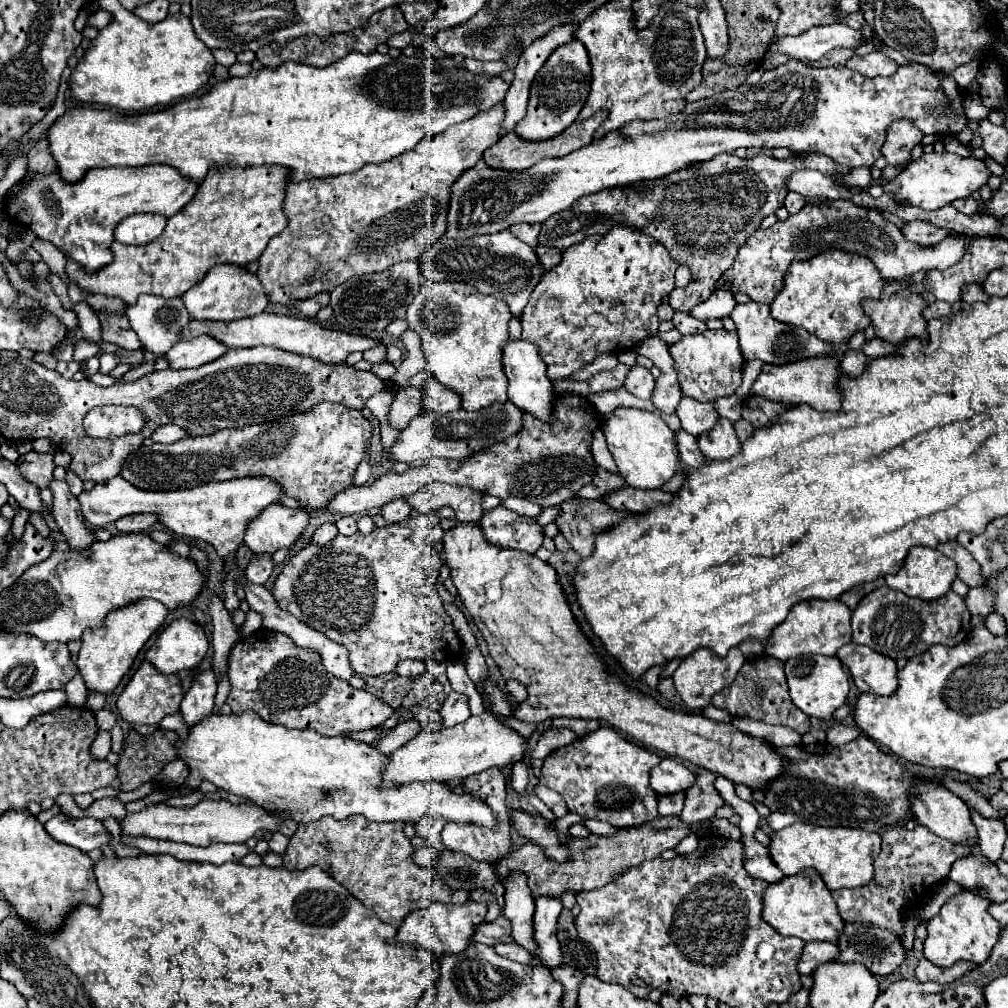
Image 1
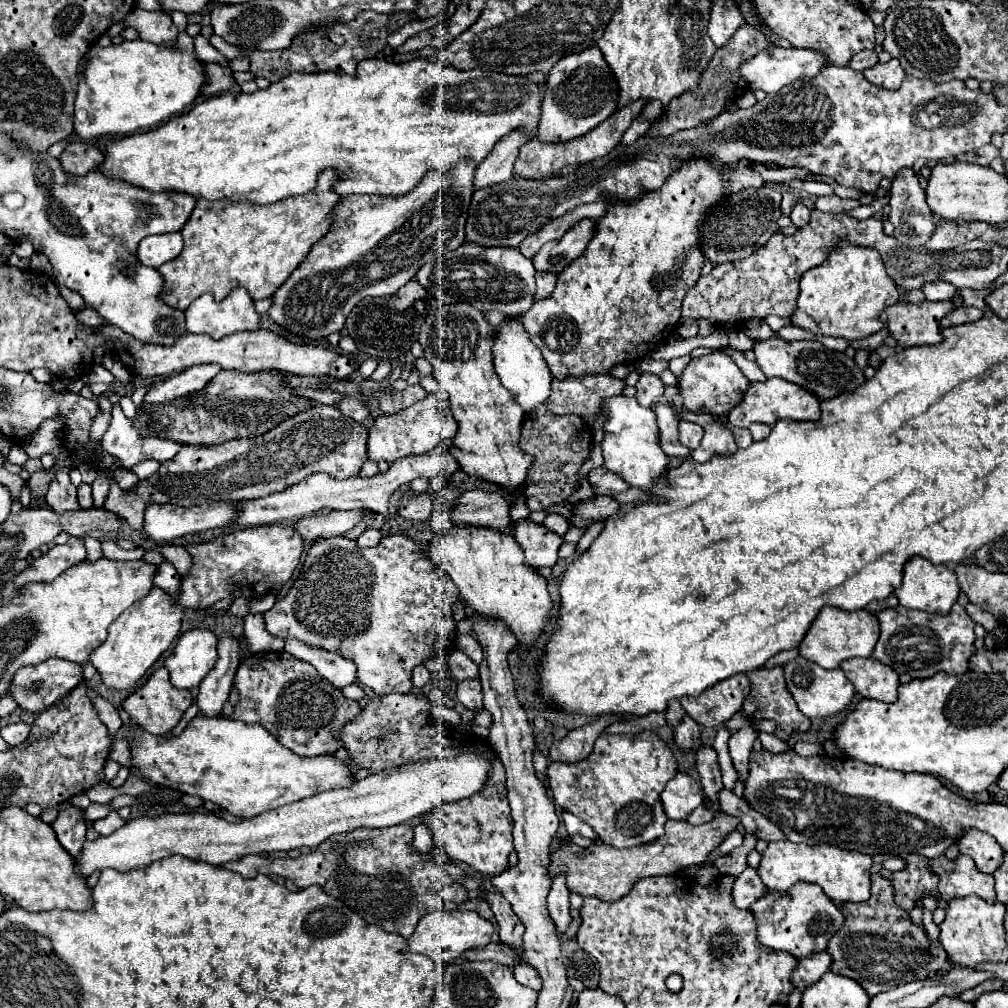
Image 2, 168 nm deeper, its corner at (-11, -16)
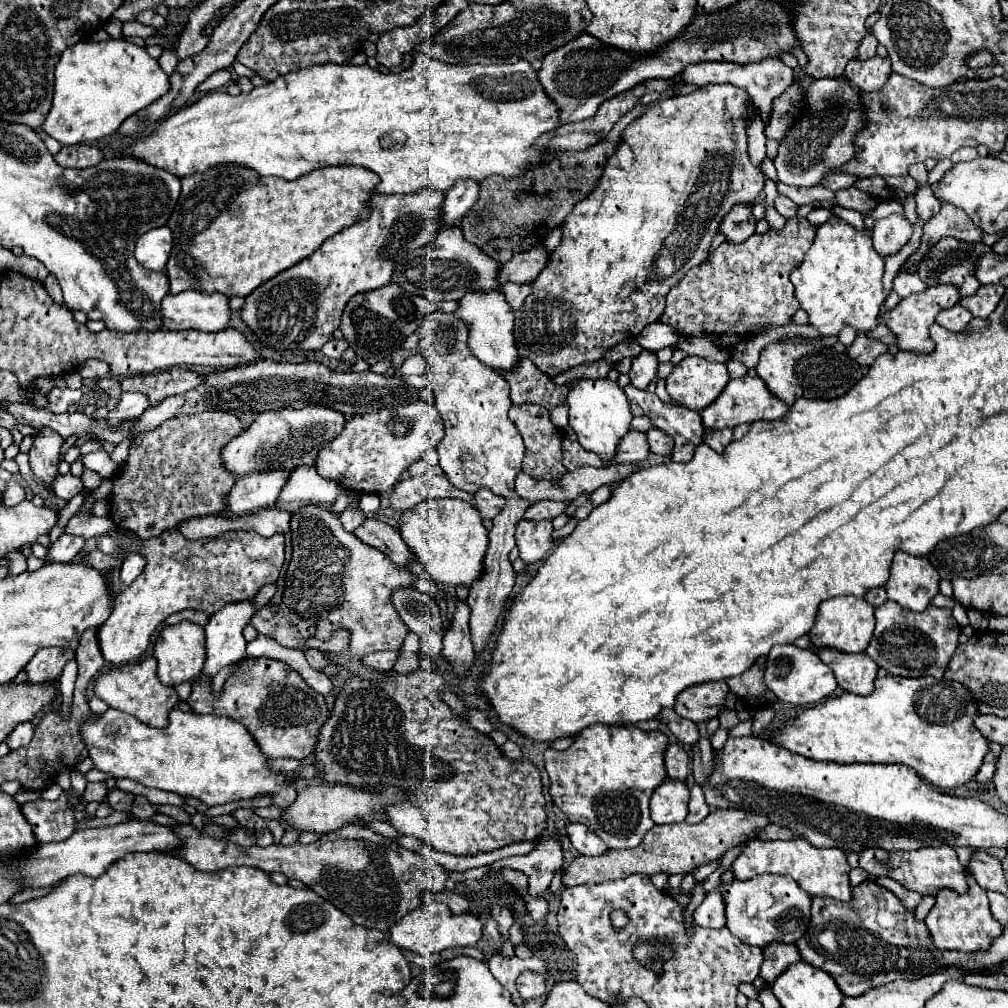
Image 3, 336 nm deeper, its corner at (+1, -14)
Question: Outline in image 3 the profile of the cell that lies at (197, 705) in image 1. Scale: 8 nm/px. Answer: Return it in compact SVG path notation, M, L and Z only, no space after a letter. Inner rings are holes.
M250 600L234 602L218 610L206 624L206 664L202 678L212 680L222 668L246 658L246 640L242 628L256 612Z

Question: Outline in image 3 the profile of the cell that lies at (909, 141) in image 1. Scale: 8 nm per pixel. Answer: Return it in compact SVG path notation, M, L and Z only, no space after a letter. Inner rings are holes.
M890 214L888 218L880 218L872 230L872 242L878 254L888 256L896 254L912 236L912 224L902 214Z

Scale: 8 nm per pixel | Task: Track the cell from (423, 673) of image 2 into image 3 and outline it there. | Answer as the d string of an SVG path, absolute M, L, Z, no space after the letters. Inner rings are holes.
M409 632L400 648L400 658L398 662L394 664L394 672L400 672L400 674L410 674L414 670L418 670L420 666L419 651L419 638L416 634Z

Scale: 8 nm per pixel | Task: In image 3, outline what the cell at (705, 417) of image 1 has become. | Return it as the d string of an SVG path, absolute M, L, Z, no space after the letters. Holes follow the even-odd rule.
M648 430L648 444L650 444L650 450L654 454L662 454L662 456L670 456L672 454L672 438L670 434L664 434L662 430Z

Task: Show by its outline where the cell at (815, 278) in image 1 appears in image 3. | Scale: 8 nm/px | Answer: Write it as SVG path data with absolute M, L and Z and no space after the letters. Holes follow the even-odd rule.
M832 216L816 230L814 244L804 262L790 274L796 286L796 300L808 312L808 322L822 336L836 336L842 328L852 326L858 332L870 332L878 324L884 302L884 258L876 254L870 234L854 230L838 216Z

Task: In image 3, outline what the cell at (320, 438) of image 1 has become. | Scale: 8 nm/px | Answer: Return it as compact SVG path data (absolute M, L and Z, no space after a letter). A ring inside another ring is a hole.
M306 406L302 410L294 408L282 408L278 412L262 412L256 416L256 420L224 450L220 452L224 458L224 466L236 474L236 478L242 478L252 472L264 472L264 470L296 470L298 466L312 466L316 468L318 452L332 442L332 438L338 438L346 426L346 418L336 412L328 410L324 406Z

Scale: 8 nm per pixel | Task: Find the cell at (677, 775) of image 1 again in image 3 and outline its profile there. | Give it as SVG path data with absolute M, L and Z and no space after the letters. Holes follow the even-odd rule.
M666 778L650 798L650 814L656 824L674 824L686 818L686 806L690 800L690 790L686 782L676 782Z

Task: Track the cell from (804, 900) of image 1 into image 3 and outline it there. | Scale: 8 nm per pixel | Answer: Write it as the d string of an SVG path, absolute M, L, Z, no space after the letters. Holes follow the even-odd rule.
M760 874L750 880L734 880L732 884L722 888L722 896L726 902L726 928L746 944L752 946L770 946L772 942L794 944L804 930L808 930L808 922L812 918L812 898L804 894L796 882L788 876L772 876Z

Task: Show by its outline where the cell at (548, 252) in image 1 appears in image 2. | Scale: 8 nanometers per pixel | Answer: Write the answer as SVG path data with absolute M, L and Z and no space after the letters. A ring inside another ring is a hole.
M536 272L536 292L534 292L534 300L548 298L554 292L554 288L556 288L556 278L558 278L558 274Z

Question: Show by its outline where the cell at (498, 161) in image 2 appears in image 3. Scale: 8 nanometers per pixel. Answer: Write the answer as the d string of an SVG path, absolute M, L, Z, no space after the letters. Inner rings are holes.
M456 182L442 204L442 224L456 224L476 202L480 182Z

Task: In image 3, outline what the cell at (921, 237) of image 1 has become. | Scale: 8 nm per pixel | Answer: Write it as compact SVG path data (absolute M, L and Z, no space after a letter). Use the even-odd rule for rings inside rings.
M942 204L940 212L924 226L920 248L924 248L924 252L926 252L940 238L946 238L946 236L952 236L962 242L978 244L978 242L982 242L984 232L964 214L964 210L960 210L952 204Z

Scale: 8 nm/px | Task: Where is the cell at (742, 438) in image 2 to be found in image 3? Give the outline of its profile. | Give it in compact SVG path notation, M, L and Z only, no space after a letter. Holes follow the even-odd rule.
M714 430L710 436L704 436L704 442L708 442L708 446L712 446L716 452L722 452L732 442L732 430Z

